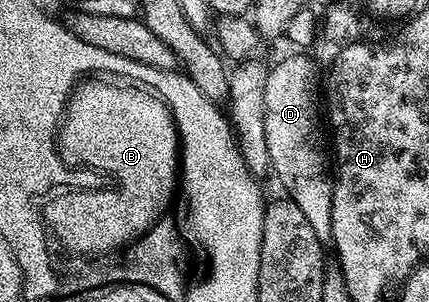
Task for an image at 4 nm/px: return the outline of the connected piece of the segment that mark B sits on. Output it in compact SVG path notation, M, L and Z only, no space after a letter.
M89 78L77 85L79 96L81 96L81 112L79 116L65 117L65 136L57 139L57 150L65 155L65 160L69 160L69 164L85 164L96 168L97 175L100 180L100 190L96 192L87 192L80 196L73 204L62 204L58 202L55 206L49 208L46 220L49 223L48 231L66 248L69 252L74 252L77 256L105 256L108 252L117 252L128 249L129 244L139 238L144 232L149 232L158 224L161 215L169 206L169 199L174 199L175 191L173 188L173 132L177 129L173 116L169 113L169 108L165 105L156 94L146 90L141 86L129 86L133 88L124 88L121 84L107 84L103 78Z

